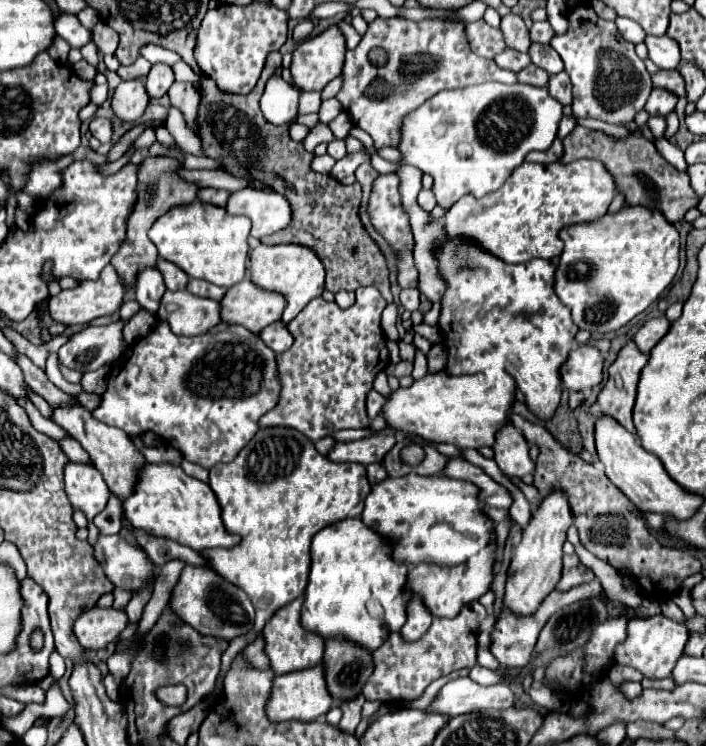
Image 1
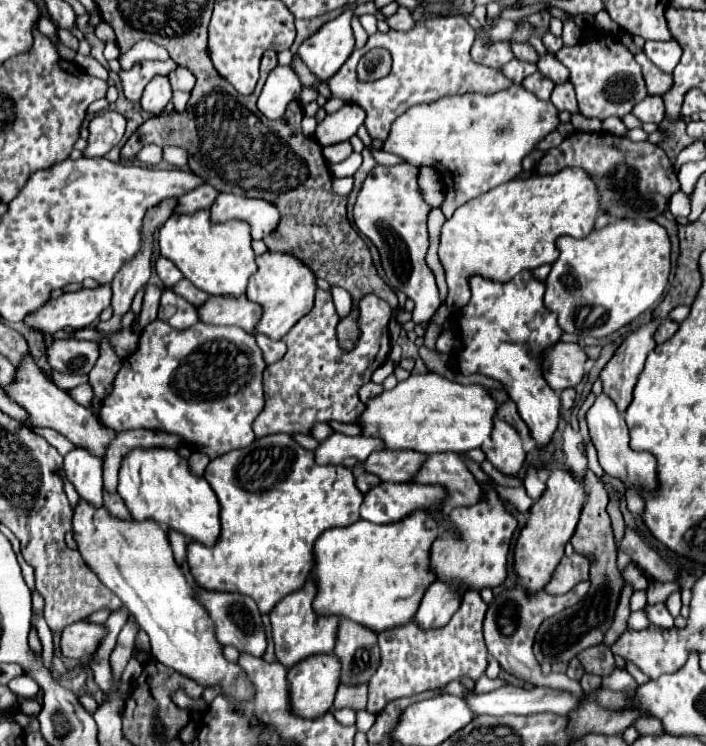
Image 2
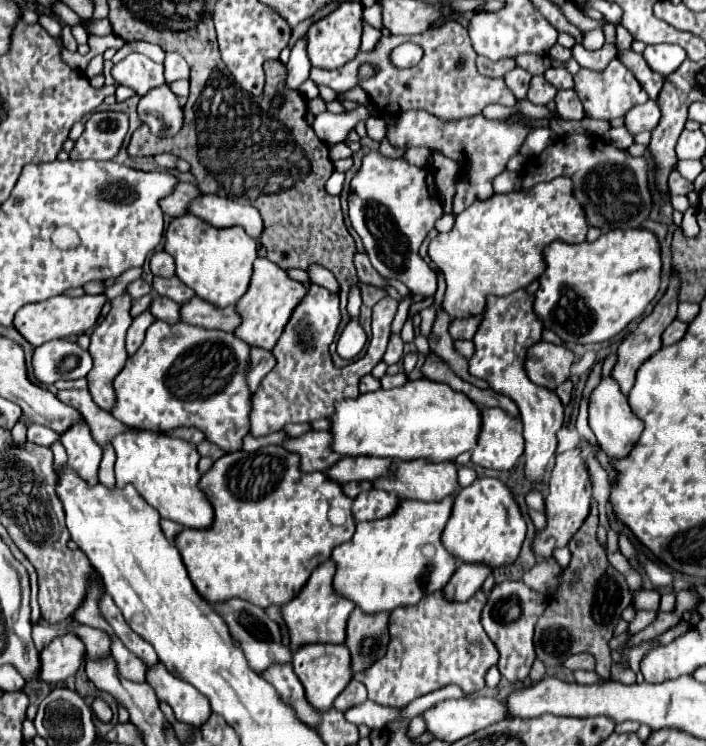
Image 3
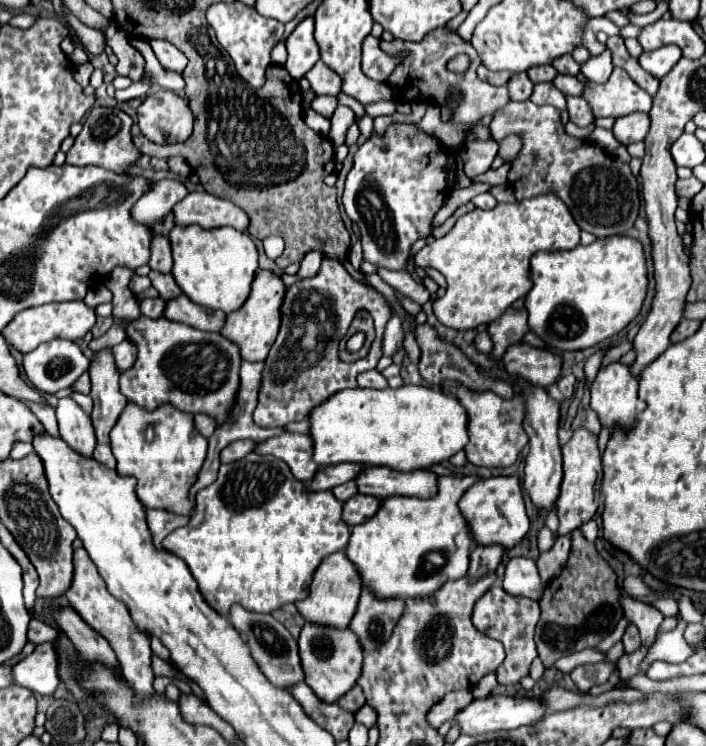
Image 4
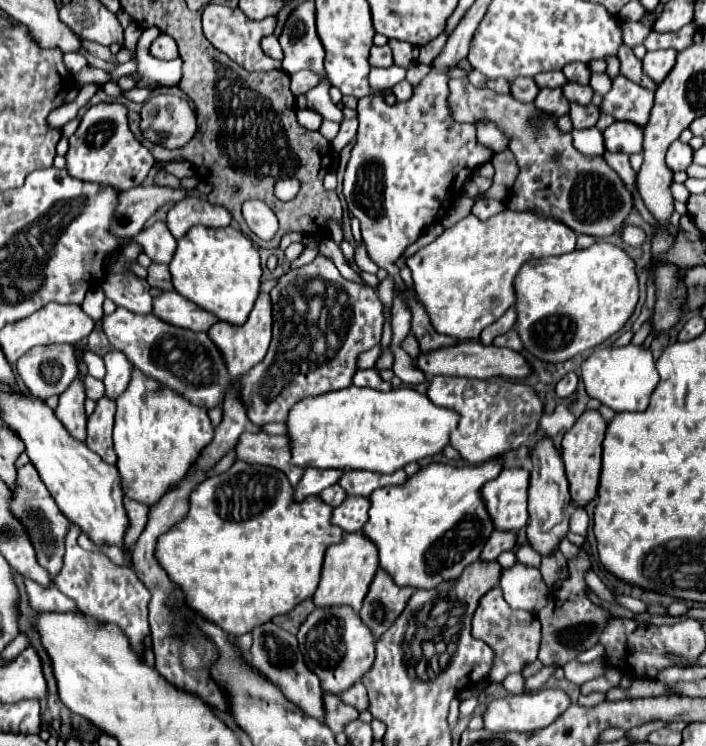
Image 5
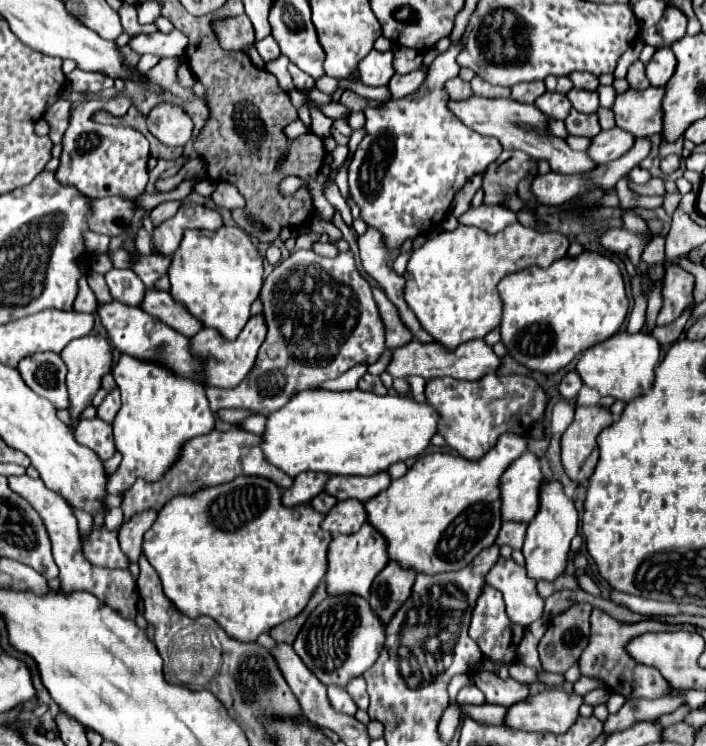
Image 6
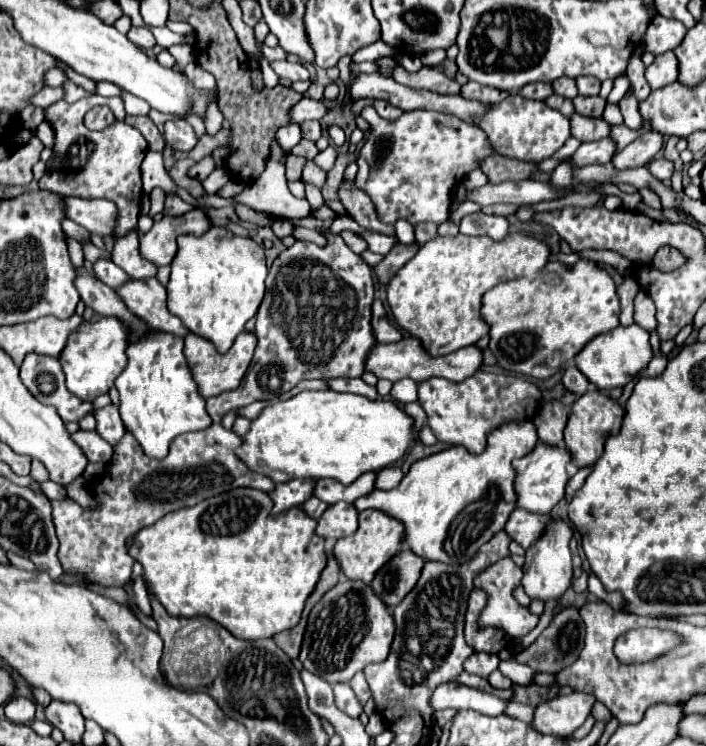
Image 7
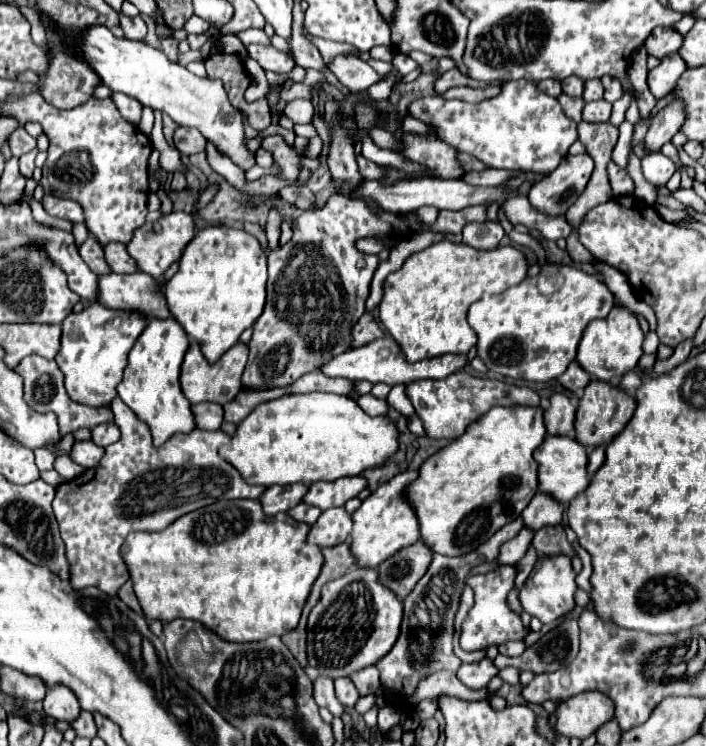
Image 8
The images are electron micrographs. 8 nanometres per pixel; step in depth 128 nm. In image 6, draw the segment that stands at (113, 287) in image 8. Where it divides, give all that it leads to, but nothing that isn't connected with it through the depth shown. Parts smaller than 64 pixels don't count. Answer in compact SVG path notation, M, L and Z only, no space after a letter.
M154 288L146 290L142 310L146 310L148 314L156 316L162 322L166 322L166 326L178 330L180 334L186 334L188 338L192 338L194 334L198 334L204 328L204 324L198 322L186 310L186 306L182 306L182 302L174 300L170 292L162 292L162 290L154 290Z

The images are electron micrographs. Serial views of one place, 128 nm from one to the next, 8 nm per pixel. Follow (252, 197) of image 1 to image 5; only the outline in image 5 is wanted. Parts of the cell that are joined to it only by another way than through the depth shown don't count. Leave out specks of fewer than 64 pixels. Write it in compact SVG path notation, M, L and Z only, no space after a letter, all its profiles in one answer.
M186 196L168 212L168 230L174 238L182 238L192 226L202 224L206 228L222 228L232 222L232 214L224 206L214 206L204 198Z

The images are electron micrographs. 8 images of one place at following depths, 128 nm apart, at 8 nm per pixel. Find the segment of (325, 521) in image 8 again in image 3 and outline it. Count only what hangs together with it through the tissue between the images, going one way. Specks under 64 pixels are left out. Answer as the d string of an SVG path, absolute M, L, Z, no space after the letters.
M366 490L362 494L356 496L354 500L354 506L352 506L352 514L354 514L354 520L360 522L360 520L380 520L380 518L386 518L386 516L392 516L394 510L398 508L400 504L400 498L386 492L386 490Z

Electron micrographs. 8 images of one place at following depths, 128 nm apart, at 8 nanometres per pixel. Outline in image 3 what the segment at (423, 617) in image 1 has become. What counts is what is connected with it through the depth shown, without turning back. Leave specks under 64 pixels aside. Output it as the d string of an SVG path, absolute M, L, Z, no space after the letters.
M462 562L454 570L450 582L442 588L442 596L448 602L466 602L482 586L488 574L490 574L490 568L482 564L464 564Z

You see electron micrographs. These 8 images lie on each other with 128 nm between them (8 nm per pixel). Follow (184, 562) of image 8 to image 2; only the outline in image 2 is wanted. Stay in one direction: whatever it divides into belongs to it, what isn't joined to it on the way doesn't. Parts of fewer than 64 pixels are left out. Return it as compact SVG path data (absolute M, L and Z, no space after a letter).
M270 434L256 438L242 450L214 458L204 478L220 500L222 534L210 548L190 542L188 544L188 566L194 580L208 590L228 590L248 594L256 600L260 614L268 614L284 596L300 590L310 578L314 566L312 546L314 540L328 528L350 526L360 520L360 504L364 494L354 482L354 474L346 466L318 466L314 452L302 448L290 434Z

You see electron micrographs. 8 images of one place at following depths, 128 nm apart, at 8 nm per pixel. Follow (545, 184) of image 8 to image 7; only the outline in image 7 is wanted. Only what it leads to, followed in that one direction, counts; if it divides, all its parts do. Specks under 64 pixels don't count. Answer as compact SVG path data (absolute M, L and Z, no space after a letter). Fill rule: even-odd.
M606 136L596 142L584 142L572 156L572 162L576 166L586 166L586 164L608 164L612 156L616 154L616 142ZM562 162L562 164L552 172L552 178L550 178L550 182L552 182L554 186L570 186L572 180L574 180L574 176L572 176L572 166L570 166L568 162Z

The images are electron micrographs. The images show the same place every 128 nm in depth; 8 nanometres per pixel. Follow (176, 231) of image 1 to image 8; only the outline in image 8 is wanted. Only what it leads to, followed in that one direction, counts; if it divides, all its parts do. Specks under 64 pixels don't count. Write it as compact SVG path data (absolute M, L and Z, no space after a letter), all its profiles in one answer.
M218 224L206 226L186 244L180 268L164 286L164 294L178 324L198 342L202 354L216 362L262 314L266 278L266 254L260 242L244 230Z

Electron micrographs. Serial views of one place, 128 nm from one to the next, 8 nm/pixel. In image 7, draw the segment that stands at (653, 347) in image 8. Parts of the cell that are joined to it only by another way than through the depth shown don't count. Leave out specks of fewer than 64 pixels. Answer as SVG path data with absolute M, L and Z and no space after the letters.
M640 290L636 294L636 300L634 300L634 306L636 306L636 314L634 314L634 322L642 328L646 328L647 331L654 331L656 328L656 318L654 318L654 302L650 298L648 292Z

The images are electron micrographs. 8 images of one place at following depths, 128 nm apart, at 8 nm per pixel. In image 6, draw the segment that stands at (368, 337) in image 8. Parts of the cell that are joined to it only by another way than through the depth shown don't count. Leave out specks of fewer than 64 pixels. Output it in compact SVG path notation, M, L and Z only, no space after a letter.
M372 288L372 294L374 294L376 304L380 306L380 316L382 316L384 326L386 326L386 346L390 350L394 350L398 346L404 346L406 342L410 342L412 332L404 324L400 324L400 318L398 318L394 304L386 298L386 294L380 288Z

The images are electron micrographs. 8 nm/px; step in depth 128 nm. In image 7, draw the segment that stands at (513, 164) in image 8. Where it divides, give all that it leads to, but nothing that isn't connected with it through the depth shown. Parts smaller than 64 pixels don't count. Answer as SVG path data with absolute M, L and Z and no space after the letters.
M510 94L498 106L494 104L482 120L476 120L476 124L488 134L494 152L530 162L542 162L550 158L570 138L570 122L566 116L554 108L548 108L544 102L526 100L518 94Z

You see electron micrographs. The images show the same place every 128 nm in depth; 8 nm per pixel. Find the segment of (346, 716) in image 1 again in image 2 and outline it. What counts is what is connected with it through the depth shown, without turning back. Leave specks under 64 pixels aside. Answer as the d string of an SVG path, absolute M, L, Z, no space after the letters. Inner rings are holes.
M366 684L360 686L340 686L334 699L335 707L348 706L348 708L366 708ZM356 700L356 704L354 704ZM340 703L341 704L338 704Z

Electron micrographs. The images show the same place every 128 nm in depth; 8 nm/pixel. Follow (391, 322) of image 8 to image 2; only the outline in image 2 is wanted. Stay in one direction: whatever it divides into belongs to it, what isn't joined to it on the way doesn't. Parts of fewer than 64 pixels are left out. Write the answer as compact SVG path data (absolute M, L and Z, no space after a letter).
M566 168L558 174L532 174L530 178L514 178L502 186L496 186L490 190L490 194L482 194L480 198L474 198L466 204L462 204L452 218L448 218L442 226L440 234L440 262L446 272L446 284L448 284L448 300L446 304L452 308L460 308L470 298L468 278L474 274L480 274L490 280L508 282L512 276L516 276L522 270L534 270L542 264L554 264L558 258L556 238L558 236L574 236L584 238L594 230L596 216L600 212L598 206L598 188L594 186L594 180L582 170L582 168Z

